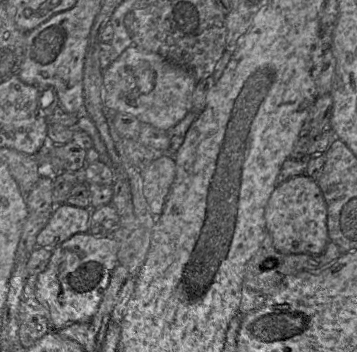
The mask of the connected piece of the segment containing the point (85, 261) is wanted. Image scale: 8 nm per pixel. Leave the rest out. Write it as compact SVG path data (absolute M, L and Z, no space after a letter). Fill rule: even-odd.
M90 232L77 233L56 246L46 269L37 275L36 296L48 310L51 328L60 330L74 323L89 323L96 314L109 284L113 269L118 265L117 243L110 236L95 236Z

